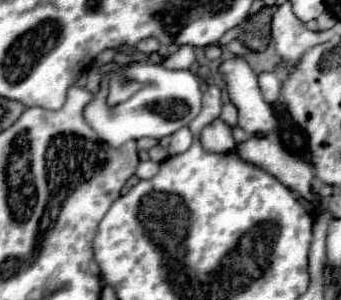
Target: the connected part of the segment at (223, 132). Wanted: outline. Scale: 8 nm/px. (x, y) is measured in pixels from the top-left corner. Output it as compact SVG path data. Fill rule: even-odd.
M215 118L201 130L201 146L209 152L231 152L235 148L231 128L223 120Z

